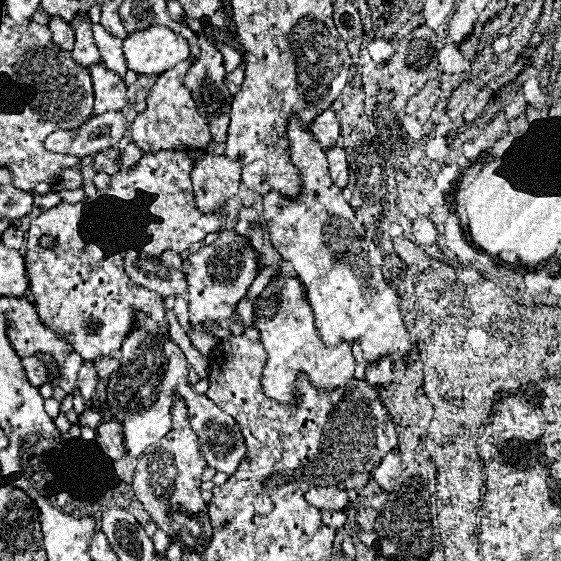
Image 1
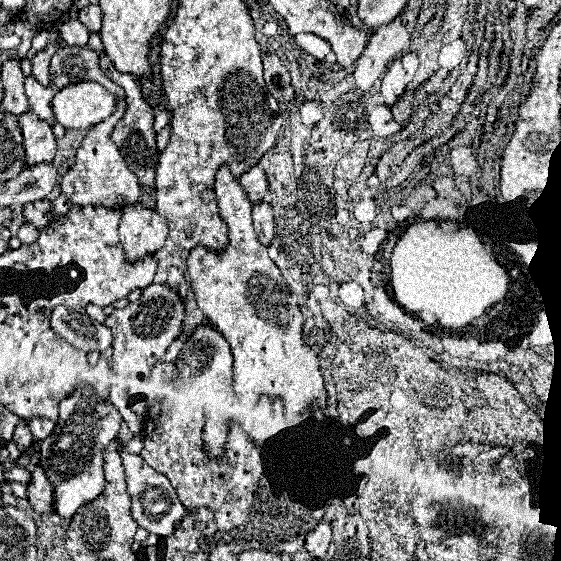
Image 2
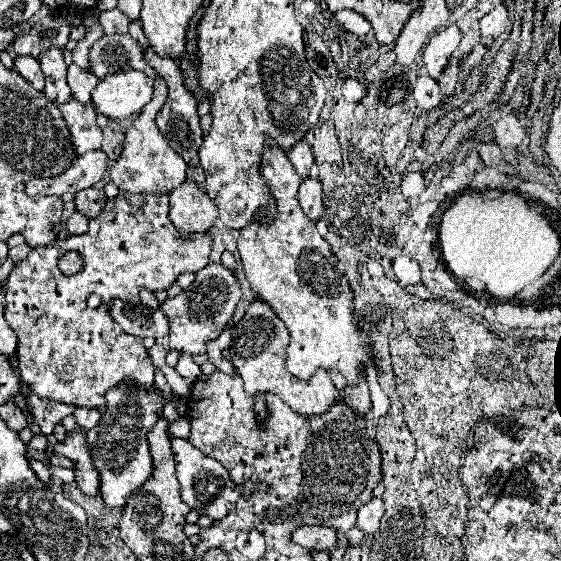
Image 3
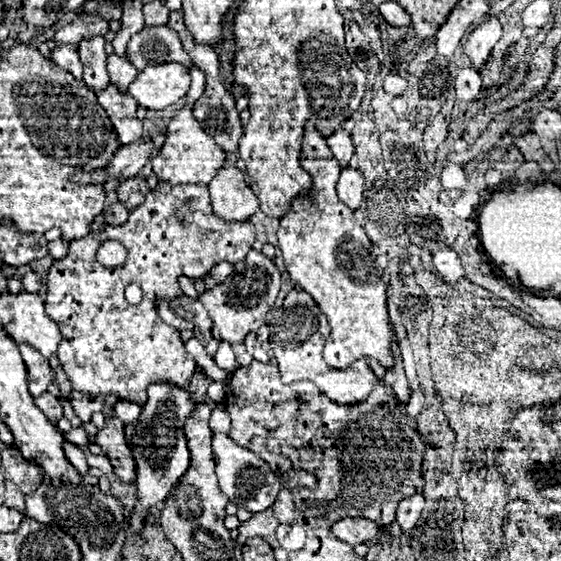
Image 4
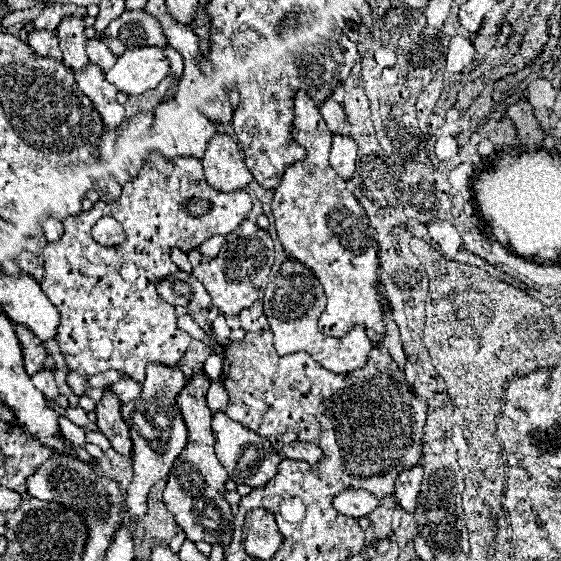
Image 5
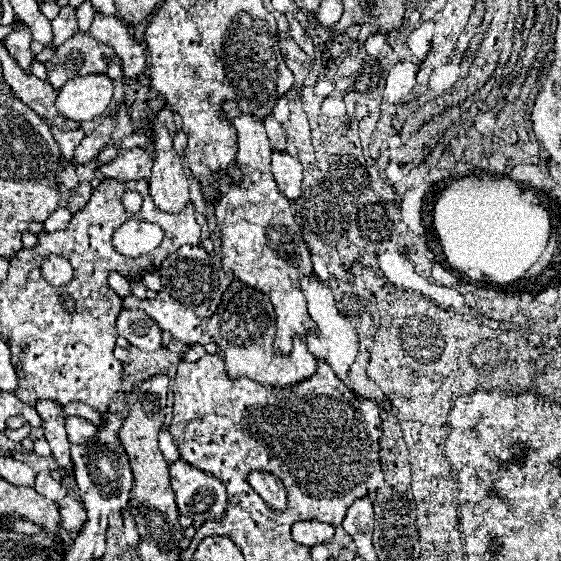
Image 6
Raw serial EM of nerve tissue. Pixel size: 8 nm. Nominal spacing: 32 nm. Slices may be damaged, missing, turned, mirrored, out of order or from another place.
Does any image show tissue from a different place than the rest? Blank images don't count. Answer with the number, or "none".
none

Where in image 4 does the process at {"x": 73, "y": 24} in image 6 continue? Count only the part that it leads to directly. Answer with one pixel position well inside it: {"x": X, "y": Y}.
{"x": 132, "y": 9}

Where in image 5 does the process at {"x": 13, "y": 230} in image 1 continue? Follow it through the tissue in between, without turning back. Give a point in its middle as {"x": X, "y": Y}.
{"x": 28, "y": 262}

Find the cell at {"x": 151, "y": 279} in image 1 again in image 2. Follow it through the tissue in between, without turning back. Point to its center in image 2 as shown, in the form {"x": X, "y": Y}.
{"x": 80, "y": 330}

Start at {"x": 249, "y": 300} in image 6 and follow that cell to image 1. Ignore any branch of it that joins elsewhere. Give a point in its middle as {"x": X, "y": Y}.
{"x": 282, "y": 313}

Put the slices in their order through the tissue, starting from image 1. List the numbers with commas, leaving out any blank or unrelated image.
1, 2, 3, 4, 5, 6

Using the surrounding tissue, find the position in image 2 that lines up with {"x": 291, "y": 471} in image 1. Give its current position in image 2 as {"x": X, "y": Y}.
{"x": 224, "y": 532}

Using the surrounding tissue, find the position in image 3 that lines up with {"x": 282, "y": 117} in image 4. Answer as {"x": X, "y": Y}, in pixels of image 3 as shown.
{"x": 243, "y": 126}

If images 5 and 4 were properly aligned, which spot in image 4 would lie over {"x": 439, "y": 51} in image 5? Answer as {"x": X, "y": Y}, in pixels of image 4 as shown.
{"x": 449, "y": 82}

